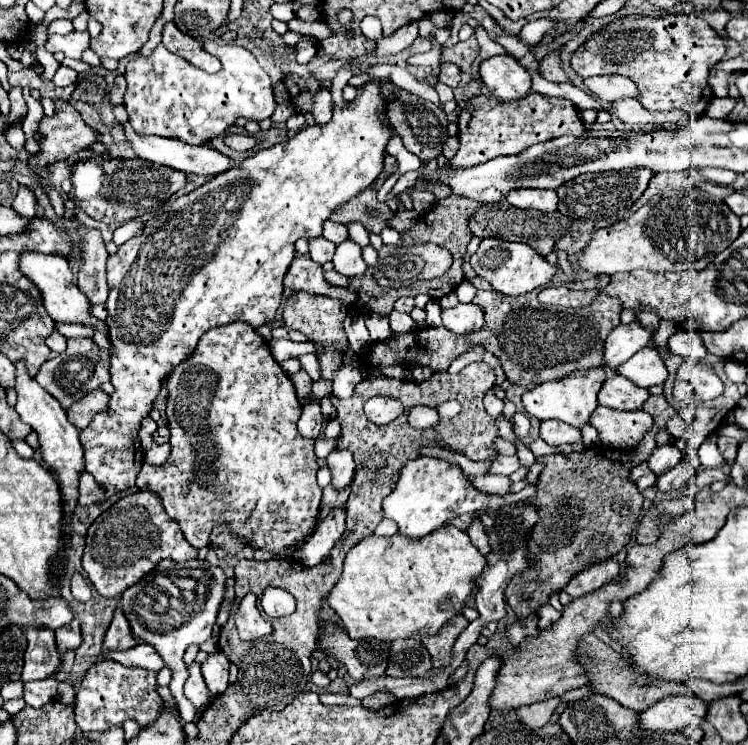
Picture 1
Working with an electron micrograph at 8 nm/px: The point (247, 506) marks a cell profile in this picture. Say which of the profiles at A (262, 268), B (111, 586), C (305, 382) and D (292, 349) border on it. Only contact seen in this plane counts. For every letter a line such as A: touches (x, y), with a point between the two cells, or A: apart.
A: touches (206, 331)
B: touches (170, 516)
C: touches (295, 390)
D: touches (272, 354)

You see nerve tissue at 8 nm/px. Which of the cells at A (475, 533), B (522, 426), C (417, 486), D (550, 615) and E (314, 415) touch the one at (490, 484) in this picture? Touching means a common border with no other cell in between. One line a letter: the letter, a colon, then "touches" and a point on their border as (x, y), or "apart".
A: apart
B: apart
C: touches (484, 492)
D: apart
E: apart

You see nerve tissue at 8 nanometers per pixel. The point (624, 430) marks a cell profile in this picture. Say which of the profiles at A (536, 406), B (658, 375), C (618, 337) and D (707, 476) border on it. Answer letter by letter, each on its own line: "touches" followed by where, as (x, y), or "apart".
A: touches (592, 414)
B: apart
C: apart
D: apart

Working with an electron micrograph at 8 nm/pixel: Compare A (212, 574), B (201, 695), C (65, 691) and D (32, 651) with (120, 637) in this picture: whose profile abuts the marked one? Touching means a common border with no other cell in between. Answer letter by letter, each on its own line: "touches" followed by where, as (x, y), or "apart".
A: touches (129, 624)
B: apart
C: apart
D: apart

